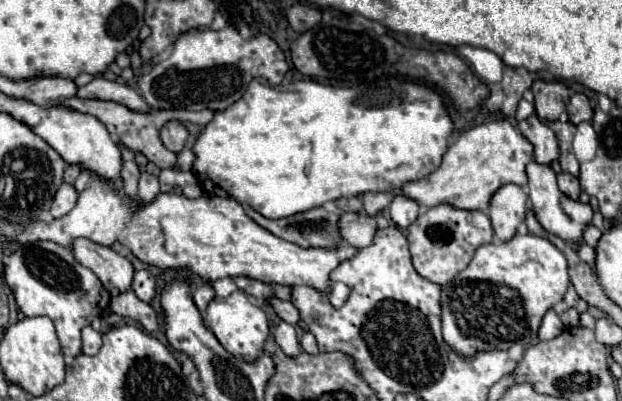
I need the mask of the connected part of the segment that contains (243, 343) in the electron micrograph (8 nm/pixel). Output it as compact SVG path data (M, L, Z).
M235 291L229 297L215 297L207 307L205 323L229 353L245 361L257 361L259 351L263 351L263 343L269 337L265 313L259 307L255 307L243 291Z

